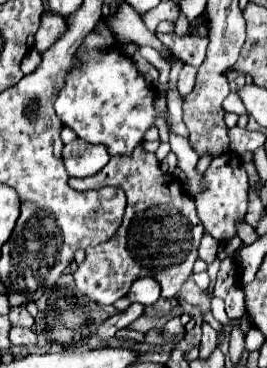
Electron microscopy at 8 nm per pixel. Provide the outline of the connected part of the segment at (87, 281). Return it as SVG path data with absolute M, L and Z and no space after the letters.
M143 143L137 145L137 151L133 151L133 155L111 157L109 163L97 175L93 175L89 179L73 179L73 177L69 179L69 185L77 191L89 191L89 189L101 189L105 185L117 185L117 187L123 187L123 191L127 195L125 217L123 217L119 231L107 243L89 247L85 251L85 261L73 273L77 289L89 301L93 301L97 305L113 305L119 297L127 295L129 287L139 277L155 277L161 285L161 297L175 297L179 293L179 289L183 287L183 283L189 279L189 275L193 271L193 263L197 261L197 247L199 247L199 241L205 231L197 217L193 199L189 199L189 195L185 195L181 189L169 187L169 185L173 185L173 181L157 181L157 179L171 179L171 177L161 173L159 161L155 159L153 153L147 153L143 149Z

